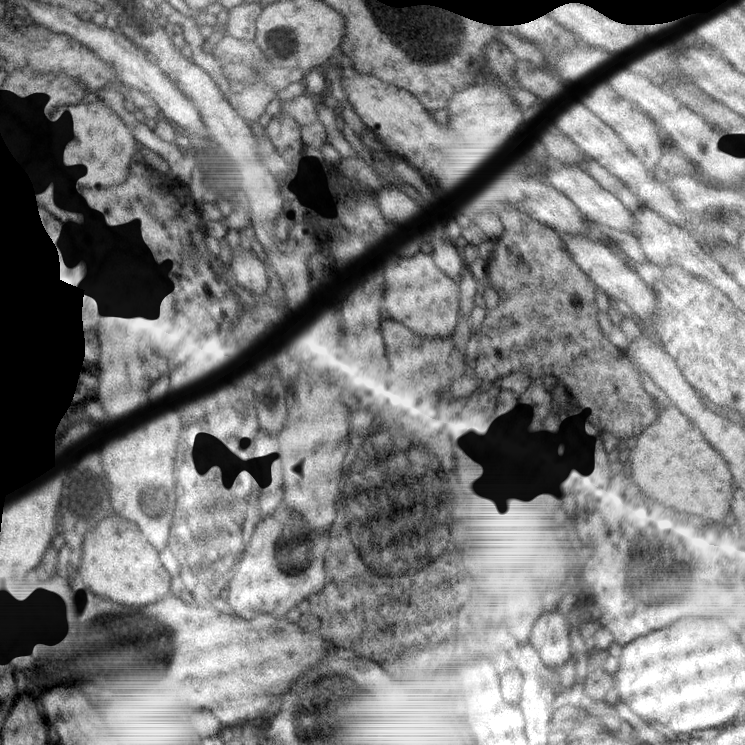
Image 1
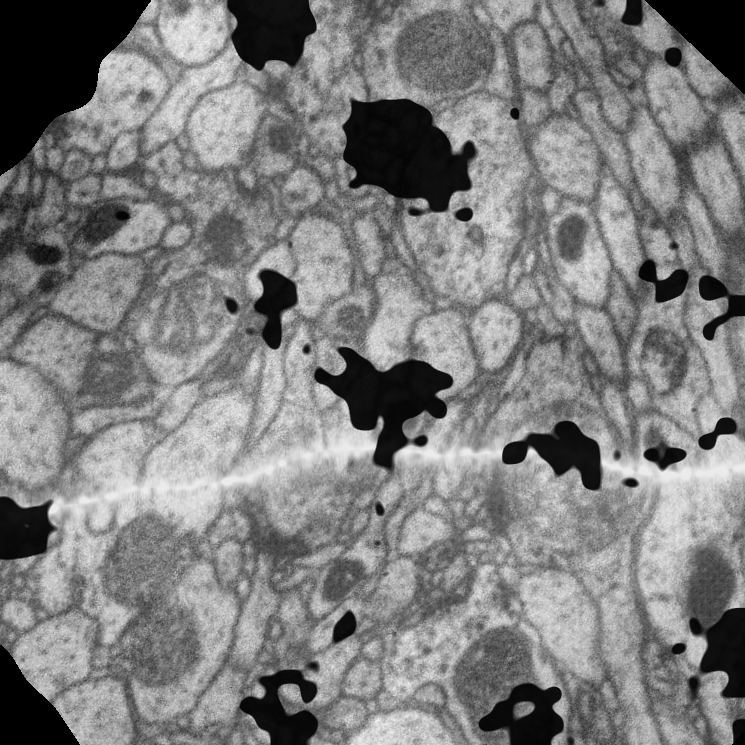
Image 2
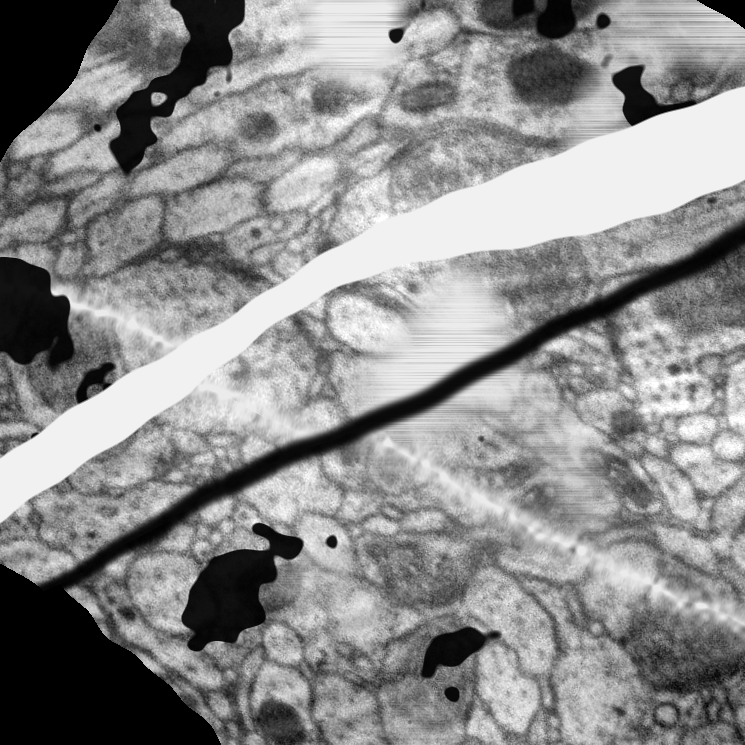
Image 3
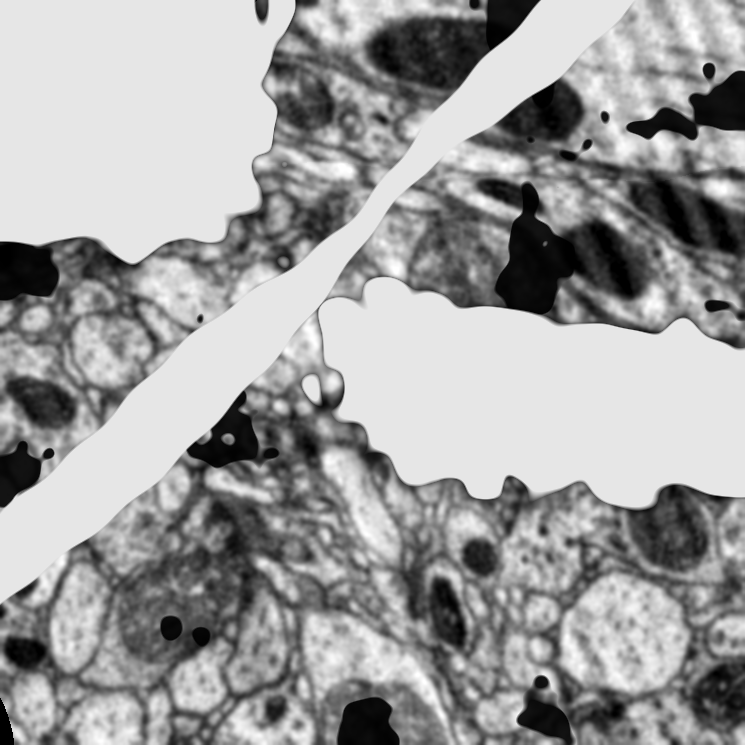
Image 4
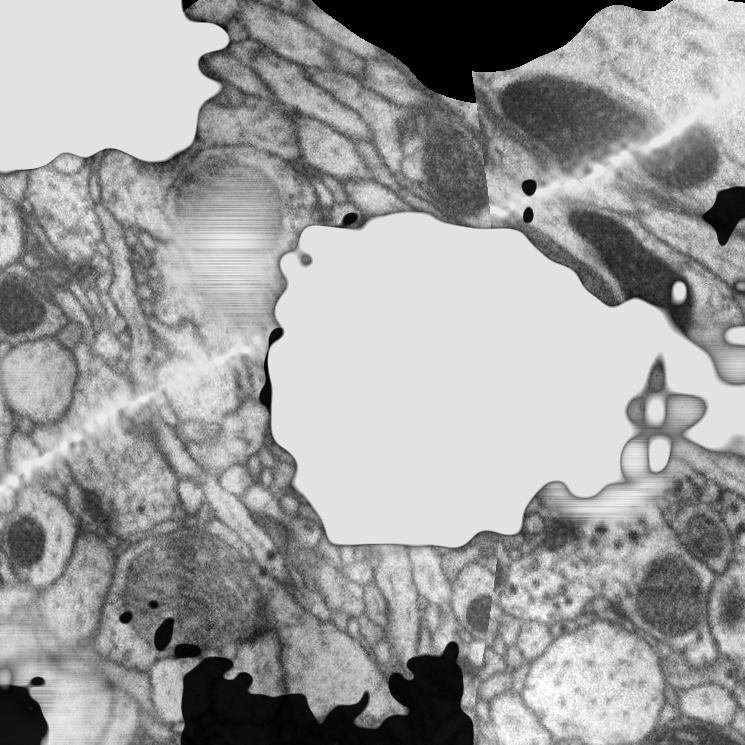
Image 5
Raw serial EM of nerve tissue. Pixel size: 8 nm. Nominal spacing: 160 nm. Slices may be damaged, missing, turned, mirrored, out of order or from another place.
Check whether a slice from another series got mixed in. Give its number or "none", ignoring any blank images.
none

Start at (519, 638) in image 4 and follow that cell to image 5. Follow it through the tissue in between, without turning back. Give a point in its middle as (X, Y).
(519, 732)

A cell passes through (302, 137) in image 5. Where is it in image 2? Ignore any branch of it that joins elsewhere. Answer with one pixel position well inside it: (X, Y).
(580, 259)

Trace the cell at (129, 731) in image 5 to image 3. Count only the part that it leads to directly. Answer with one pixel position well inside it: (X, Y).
(481, 725)

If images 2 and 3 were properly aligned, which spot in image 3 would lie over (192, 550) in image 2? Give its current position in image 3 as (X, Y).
(595, 608)

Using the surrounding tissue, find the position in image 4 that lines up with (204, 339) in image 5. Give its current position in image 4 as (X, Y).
(109, 295)

